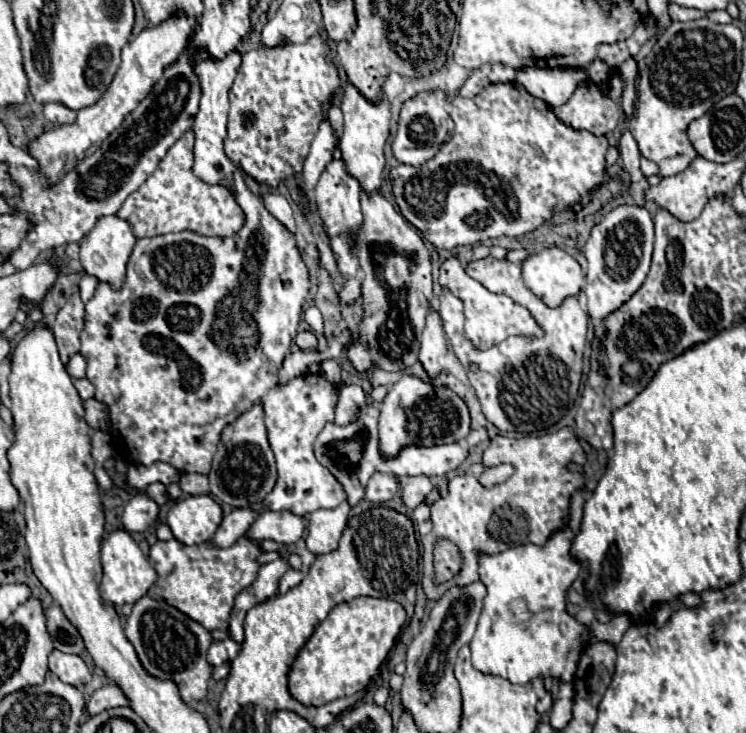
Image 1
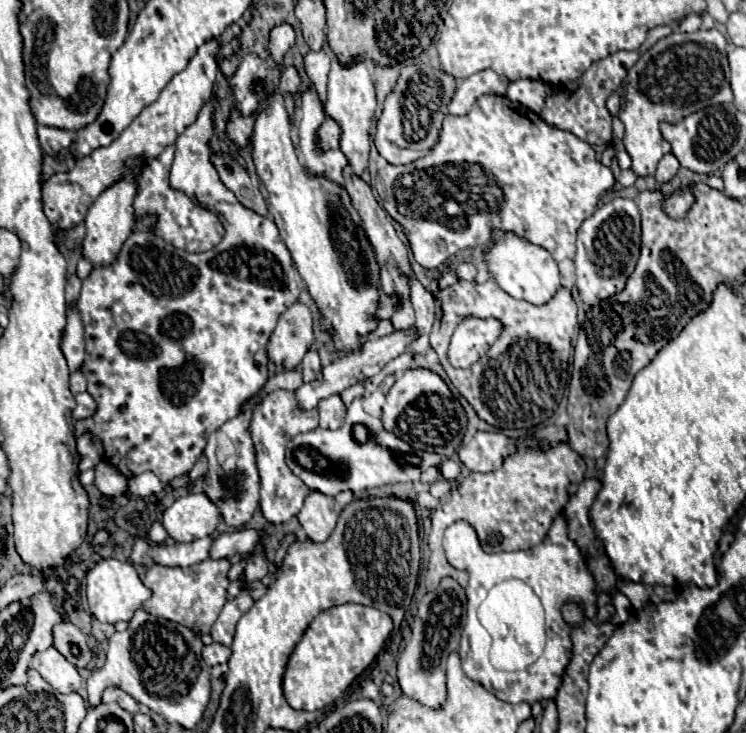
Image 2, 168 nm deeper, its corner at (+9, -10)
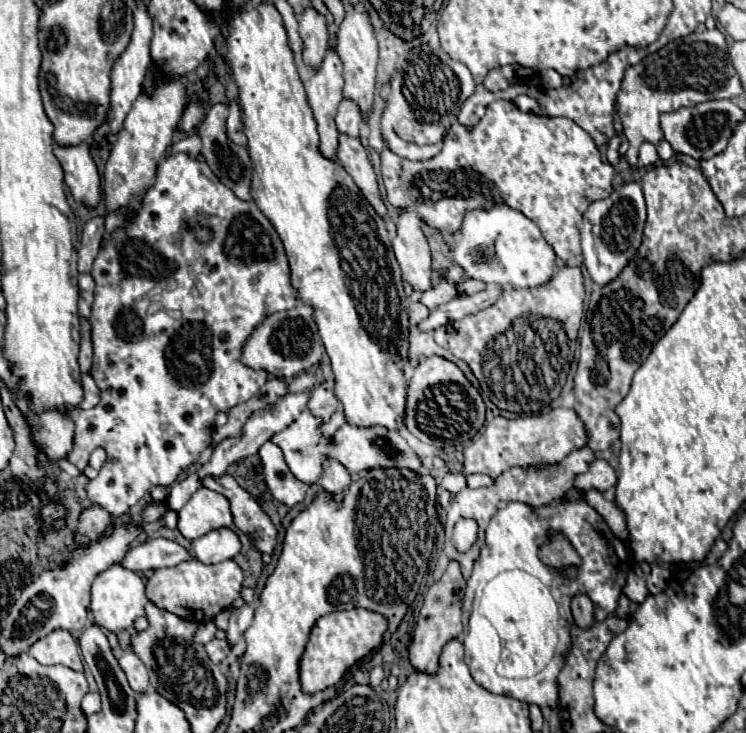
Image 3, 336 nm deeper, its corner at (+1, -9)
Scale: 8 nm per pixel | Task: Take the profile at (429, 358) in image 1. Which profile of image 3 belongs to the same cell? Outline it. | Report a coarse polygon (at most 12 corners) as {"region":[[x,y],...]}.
{"region":[[398,211],[394,255],[402,279],[432,287],[430,249],[414,211]]}

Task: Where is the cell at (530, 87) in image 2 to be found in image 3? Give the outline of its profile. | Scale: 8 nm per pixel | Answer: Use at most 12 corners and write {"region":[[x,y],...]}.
{"region":[[528,95],[514,99],[516,107],[524,113],[540,111],[536,99]]}

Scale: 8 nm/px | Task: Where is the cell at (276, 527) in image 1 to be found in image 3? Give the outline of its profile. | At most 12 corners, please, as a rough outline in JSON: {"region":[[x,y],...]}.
{"region":[[214,529],[192,539],[192,559],[214,565],[240,553],[232,529]]}

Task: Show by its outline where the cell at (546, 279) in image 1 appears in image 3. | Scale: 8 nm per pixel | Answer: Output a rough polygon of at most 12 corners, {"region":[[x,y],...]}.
{"region":[[506,203],[466,211],[448,259],[482,283],[554,275],[538,225]]}

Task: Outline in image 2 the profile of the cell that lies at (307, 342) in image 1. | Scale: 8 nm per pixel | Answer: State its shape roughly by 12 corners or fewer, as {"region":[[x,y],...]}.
{"region":[[296,302],[268,342],[272,362],[294,370],[314,338],[306,304]]}

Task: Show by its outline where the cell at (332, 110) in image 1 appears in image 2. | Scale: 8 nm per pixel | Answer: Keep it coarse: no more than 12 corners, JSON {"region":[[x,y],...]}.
{"region":[[308,52],[304,68],[320,102],[326,100],[330,54]]}

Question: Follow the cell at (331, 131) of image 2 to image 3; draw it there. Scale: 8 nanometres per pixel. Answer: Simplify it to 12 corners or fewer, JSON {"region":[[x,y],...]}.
{"region":[[342,99],[338,131],[358,137],[362,115],[356,103]]}

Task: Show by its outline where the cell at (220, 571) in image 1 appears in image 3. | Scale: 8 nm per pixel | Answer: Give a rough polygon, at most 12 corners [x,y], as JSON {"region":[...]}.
{"region":[[232,561],[156,569],[146,595],[188,621],[212,621],[242,589]]}

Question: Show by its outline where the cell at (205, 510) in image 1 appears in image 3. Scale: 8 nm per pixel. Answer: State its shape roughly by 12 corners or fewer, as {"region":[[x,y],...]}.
{"region":[[200,487],[180,509],[178,529],[192,541],[232,527],[222,493]]}

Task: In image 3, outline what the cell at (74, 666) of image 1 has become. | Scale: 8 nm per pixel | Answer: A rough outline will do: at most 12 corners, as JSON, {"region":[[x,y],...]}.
{"region":[[56,629],[28,653],[42,665],[82,671],[80,647]]}

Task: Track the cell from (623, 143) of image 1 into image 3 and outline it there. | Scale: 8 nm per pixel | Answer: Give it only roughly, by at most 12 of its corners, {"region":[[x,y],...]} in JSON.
{"region":[[644,143],[638,167],[650,167],[658,161],[656,147]]}

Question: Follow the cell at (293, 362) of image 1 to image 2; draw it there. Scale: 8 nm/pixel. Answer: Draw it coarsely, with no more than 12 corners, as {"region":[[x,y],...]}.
{"region":[[248,410],[204,450],[204,494],[242,528],[258,506],[260,476]]}

